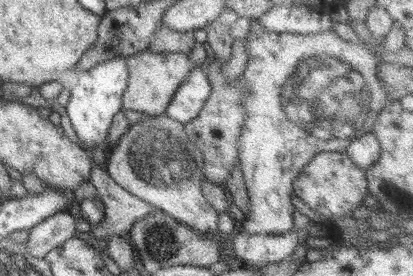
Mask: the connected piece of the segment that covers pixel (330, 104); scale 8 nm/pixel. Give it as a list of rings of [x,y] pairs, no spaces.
[[[250,20],[250,32],[245,39],[248,62],[238,83],[244,91],[243,106],[248,119],[239,135],[237,148],[249,195],[249,215],[239,224],[238,230],[248,235],[282,235],[294,228],[292,214],[296,210],[290,199],[293,181],[300,169],[317,153],[345,153],[349,142],[367,134],[373,128],[376,114],[393,101],[376,76],[377,65],[383,58],[378,58],[375,51],[368,48],[371,43],[379,45],[383,51],[385,37],[372,35],[361,44],[352,44],[334,31],[308,35],[268,32],[258,20]]]

